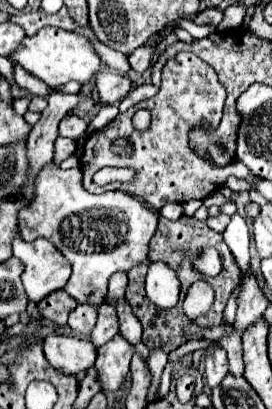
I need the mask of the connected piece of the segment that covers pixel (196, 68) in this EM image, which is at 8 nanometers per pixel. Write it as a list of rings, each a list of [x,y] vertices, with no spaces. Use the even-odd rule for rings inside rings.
[[[180,52],[176,54],[174,58],[170,58],[164,68],[162,68],[162,82],[160,82],[160,88],[158,88],[158,94],[148,98],[148,100],[142,100],[140,104],[132,106],[128,112],[124,114],[118,114],[112,122],[108,122],[102,130],[98,132],[92,132],[84,144],[84,154],[82,154],[82,172],[84,172],[84,188],[88,192],[104,192],[104,190],[124,190],[128,194],[134,194],[138,198],[142,198],[144,202],[148,202],[152,208],[160,210],[162,206],[166,206],[168,202],[178,202],[178,204],[184,204],[192,198],[200,198],[204,200],[206,196],[210,196],[212,192],[216,192],[230,176],[248,176],[250,170],[240,162],[232,162],[228,164],[226,168],[214,168],[208,160],[202,160],[200,156],[196,156],[190,148],[188,148],[188,128],[190,124],[204,124],[204,126],[218,126],[220,118],[222,118],[222,106],[224,106],[224,98],[226,98],[226,90],[224,86],[218,82],[216,78],[216,72],[206,64],[202,62],[196,54],[192,52]],[[136,110],[148,110],[150,112],[150,126],[148,130],[140,132],[134,128],[132,124],[132,116],[136,114]],[[108,164],[116,164],[116,168],[132,168],[138,172],[138,178],[134,182],[128,182],[128,184],[108,184],[108,186],[96,186],[92,184],[92,176],[100,170],[100,168],[106,168]]]

